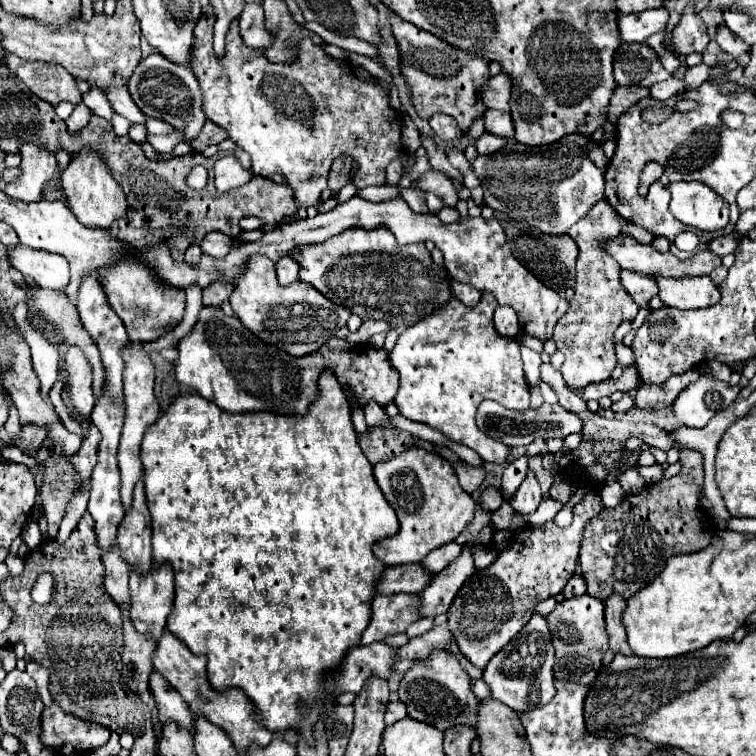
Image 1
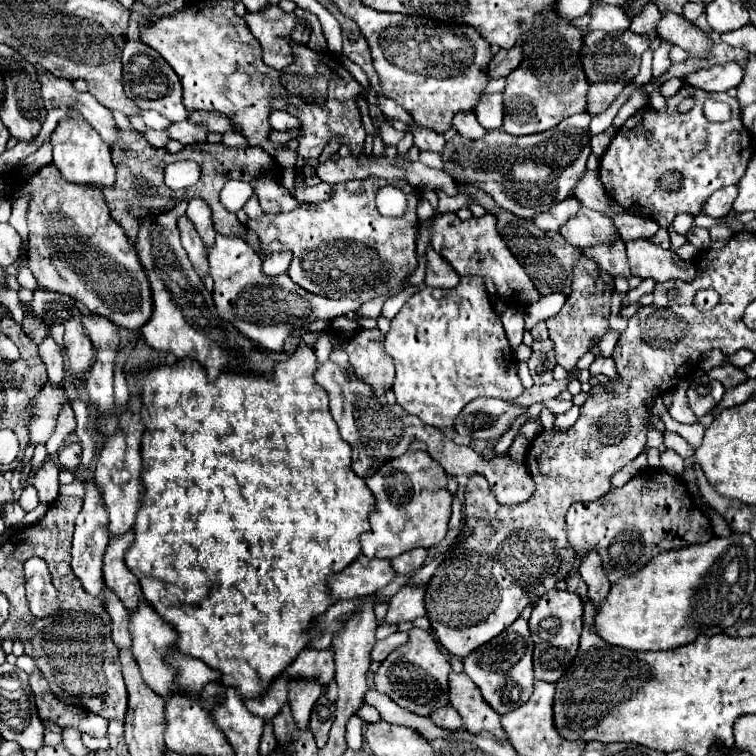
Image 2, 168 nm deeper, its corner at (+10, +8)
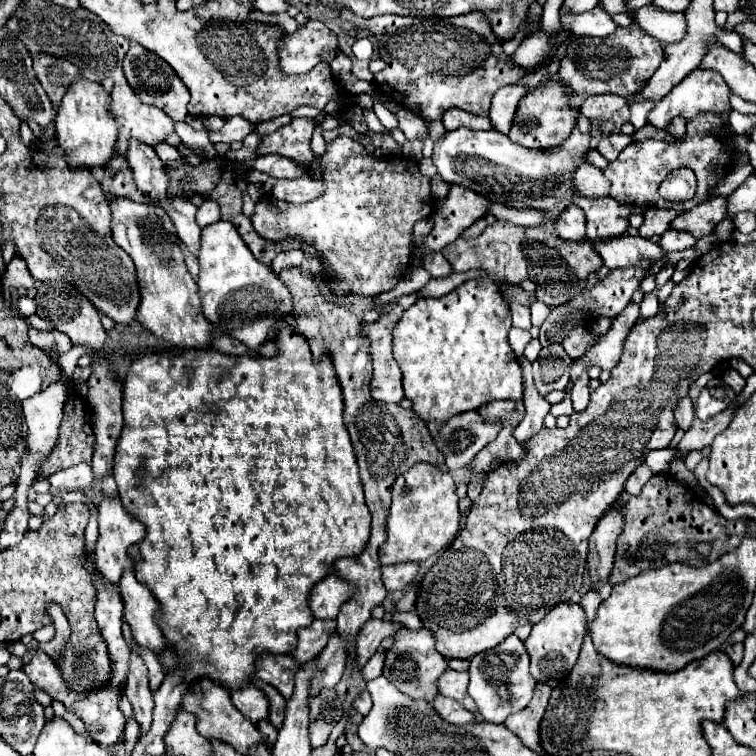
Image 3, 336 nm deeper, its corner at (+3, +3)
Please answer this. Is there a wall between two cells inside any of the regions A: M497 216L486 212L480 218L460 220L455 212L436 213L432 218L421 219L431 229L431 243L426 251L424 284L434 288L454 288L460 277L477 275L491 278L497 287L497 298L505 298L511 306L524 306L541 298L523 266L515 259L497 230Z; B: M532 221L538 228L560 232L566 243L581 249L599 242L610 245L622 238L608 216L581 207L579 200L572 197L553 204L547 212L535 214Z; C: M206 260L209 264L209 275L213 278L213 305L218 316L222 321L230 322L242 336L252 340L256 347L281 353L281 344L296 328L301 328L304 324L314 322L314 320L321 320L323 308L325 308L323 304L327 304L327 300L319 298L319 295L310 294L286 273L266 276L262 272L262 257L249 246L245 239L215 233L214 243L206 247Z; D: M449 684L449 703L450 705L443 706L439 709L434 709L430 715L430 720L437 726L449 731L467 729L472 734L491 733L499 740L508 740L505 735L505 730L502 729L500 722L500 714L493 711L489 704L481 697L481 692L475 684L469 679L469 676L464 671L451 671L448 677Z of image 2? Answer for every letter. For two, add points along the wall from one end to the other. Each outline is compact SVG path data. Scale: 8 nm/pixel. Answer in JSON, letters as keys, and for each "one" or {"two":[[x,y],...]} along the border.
{"A":{"two":[[430,247],[451,266],[459,277]]},"B":{"two":[[581,207],[568,219],[558,231]]},"C":"one","D":{"two":[[449,705],[460,716],[463,727]]}}

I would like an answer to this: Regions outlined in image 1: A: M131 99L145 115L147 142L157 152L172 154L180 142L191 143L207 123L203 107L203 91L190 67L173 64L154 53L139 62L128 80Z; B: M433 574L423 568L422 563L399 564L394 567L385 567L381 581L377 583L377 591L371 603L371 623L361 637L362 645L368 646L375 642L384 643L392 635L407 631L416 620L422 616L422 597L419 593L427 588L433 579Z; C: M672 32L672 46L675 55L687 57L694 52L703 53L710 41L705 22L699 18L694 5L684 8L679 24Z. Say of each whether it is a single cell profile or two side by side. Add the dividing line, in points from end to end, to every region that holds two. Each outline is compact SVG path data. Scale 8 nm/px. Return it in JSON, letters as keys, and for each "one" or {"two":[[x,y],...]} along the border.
{"A":{"two":[[146,115],[162,119],[177,130],[184,140]]},"B":{"two":[[378,593],[409,592],[417,595]]},"C":"one"}

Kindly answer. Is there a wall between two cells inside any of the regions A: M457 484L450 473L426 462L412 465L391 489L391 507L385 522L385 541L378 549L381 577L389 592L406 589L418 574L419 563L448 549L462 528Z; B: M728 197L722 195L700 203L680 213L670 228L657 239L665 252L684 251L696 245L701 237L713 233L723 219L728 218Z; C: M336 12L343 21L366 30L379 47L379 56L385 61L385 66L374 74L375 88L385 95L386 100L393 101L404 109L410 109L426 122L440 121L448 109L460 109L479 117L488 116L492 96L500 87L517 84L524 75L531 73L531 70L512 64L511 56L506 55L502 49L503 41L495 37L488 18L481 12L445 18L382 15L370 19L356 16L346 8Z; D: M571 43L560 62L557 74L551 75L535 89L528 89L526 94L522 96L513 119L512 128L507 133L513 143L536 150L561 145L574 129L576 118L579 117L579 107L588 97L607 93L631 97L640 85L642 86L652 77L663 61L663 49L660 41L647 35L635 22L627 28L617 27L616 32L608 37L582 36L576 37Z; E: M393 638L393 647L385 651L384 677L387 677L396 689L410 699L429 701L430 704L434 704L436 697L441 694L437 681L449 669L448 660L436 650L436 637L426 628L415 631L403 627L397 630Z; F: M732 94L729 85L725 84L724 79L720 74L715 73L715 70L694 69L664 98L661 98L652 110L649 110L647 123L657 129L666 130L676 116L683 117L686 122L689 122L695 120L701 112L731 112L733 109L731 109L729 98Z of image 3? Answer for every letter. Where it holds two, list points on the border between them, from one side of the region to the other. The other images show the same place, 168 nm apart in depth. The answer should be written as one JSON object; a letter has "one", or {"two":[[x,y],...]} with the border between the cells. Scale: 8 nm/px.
{"A":{"two":[[417,564],[407,562],[381,566]]},"B":{"two":[[670,228],[683,229],[697,239]]},"C":"one","D":{"two":[[557,73],[572,93],[570,104],[578,109]]},"E":"one","F":"one"}

